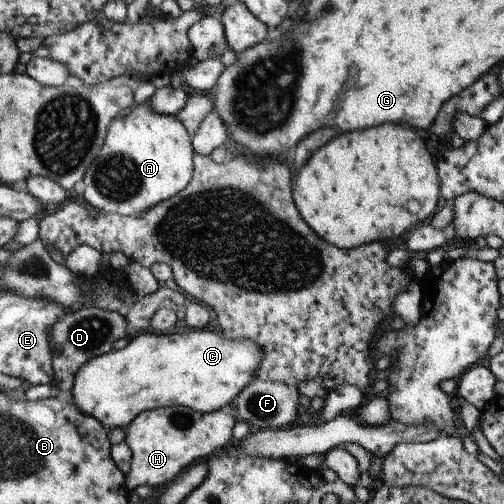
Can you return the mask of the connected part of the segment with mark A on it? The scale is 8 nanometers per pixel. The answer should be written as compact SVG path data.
M149 99L142 104L133 104L130 113L112 120L105 136L105 144L101 148L102 156L97 156L98 160L94 159L83 180L86 184L84 199L104 213L137 217L163 200L176 196L193 180L192 134L185 128L180 117L154 112L154 108L148 102Z

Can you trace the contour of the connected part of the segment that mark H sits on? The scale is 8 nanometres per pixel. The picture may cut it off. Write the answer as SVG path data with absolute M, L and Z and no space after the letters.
M176 405L158 407L141 412L127 427L125 442L132 450L130 472L126 474L126 484L130 490L138 486L162 486L172 482L196 460L208 458L217 451L224 451L226 440L232 440L234 416L220 409L211 413L201 413L193 408Z

